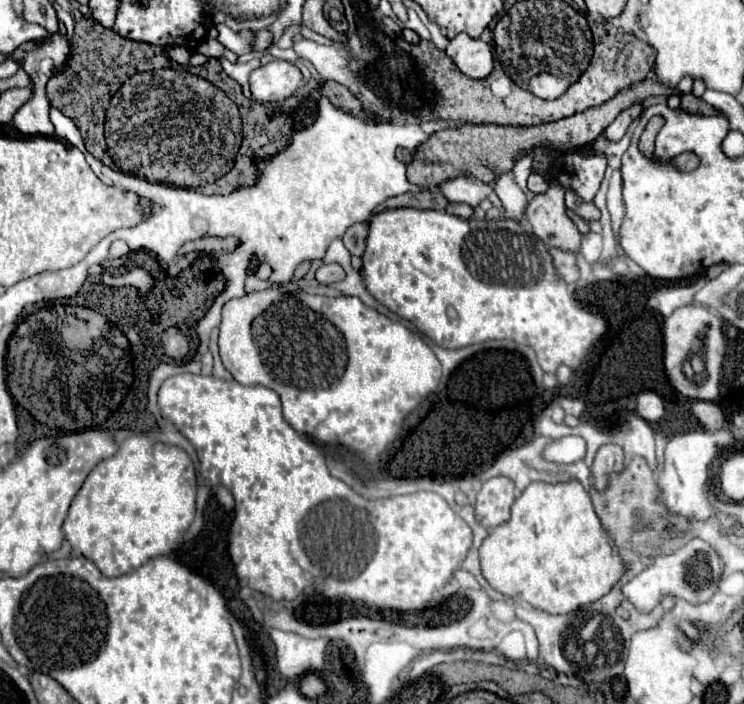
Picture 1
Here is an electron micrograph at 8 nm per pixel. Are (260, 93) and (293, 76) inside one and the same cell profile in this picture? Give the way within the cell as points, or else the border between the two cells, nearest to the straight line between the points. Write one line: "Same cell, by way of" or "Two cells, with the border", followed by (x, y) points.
Same cell, by way of (286, 81)

